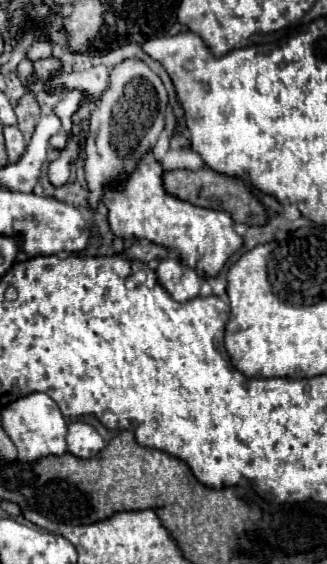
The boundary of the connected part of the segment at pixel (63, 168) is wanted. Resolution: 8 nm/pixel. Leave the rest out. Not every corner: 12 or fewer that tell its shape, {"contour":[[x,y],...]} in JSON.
{"contour":[[80,136],[64,148],[48,166],[52,186],[64,186],[70,176],[70,162],[78,156]]}

